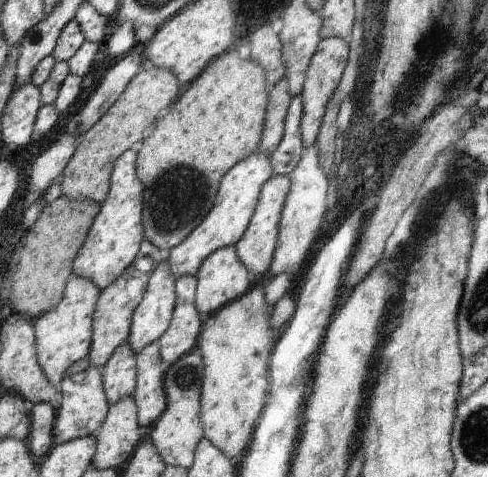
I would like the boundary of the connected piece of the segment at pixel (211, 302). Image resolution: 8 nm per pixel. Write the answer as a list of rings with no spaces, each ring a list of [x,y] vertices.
[[[228,245],[212,253],[198,271],[197,307],[199,313],[209,314],[209,318],[222,307],[238,300],[252,288],[250,272],[238,257],[237,245]]]

